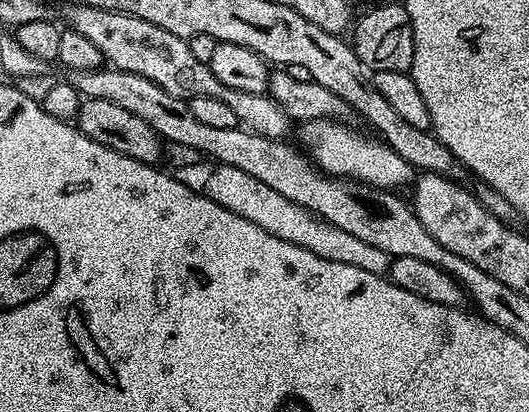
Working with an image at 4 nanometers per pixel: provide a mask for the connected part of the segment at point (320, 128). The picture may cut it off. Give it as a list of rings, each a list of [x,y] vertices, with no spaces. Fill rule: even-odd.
[[[341,119],[308,120],[301,128],[301,147],[319,169],[329,175],[361,180],[363,184],[371,184],[373,188],[387,190],[397,189],[397,184],[409,185],[415,179],[416,170],[408,162],[404,162],[400,154],[393,152],[381,139],[373,135],[365,136],[358,128],[349,128]]]

